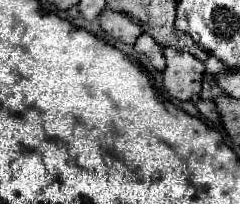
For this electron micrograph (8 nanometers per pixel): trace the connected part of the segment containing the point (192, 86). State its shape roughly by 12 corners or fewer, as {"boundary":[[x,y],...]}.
{"boundary":[[165,48],[163,86],[177,100],[201,92],[205,64]]}

